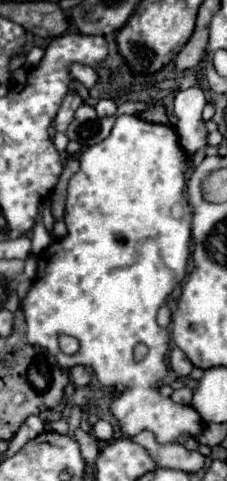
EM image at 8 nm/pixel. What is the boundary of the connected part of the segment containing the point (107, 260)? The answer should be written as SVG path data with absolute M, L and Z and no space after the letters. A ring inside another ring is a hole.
M118 116L110 136L86 148L78 160L80 170L68 184L64 216L68 234L52 242L38 256L36 282L22 300L28 342L46 348L56 356L62 368L82 364L96 374L100 384L122 386L122 390L126 390L126 400L112 400L110 412L118 420L124 436L130 438L148 430L160 444L178 442L184 434L198 436L204 428L200 414L192 406L178 404L158 392L158 382L168 374L166 352L170 350L170 338L168 330L158 326L156 312L174 286L184 280L192 242L192 206L188 206L184 198L186 180L182 172L186 154L172 126L150 124L138 116ZM58 334L74 336L80 342L80 350L72 356L60 352ZM140 342L148 346L148 354L136 362L134 346Z

